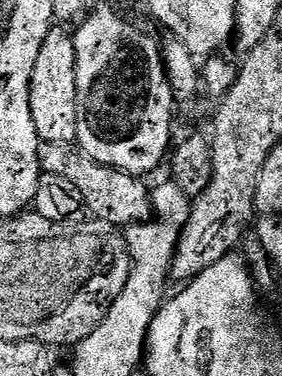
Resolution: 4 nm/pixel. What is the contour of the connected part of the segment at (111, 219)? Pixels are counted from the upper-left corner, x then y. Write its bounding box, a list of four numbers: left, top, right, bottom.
[38,143,152,226]

